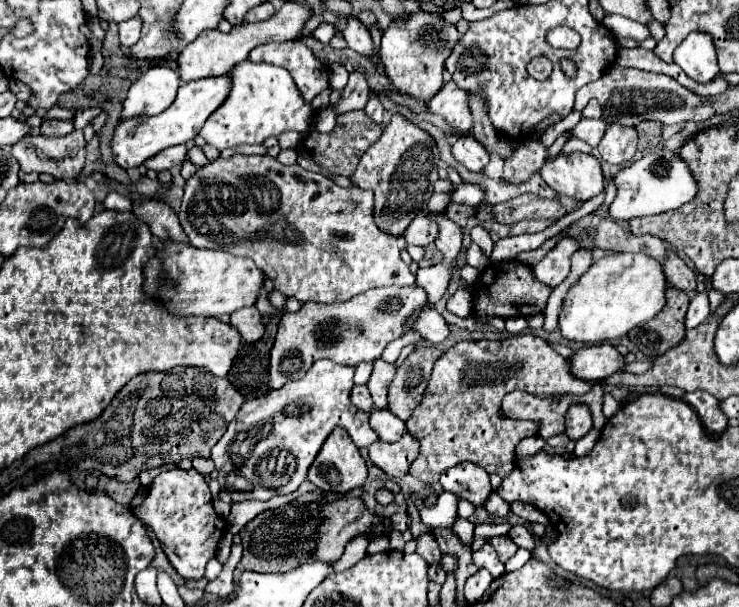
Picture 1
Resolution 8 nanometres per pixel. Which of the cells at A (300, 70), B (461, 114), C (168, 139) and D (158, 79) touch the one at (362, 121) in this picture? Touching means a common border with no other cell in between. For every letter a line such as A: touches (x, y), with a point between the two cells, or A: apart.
A: apart
B: apart
C: apart
D: apart

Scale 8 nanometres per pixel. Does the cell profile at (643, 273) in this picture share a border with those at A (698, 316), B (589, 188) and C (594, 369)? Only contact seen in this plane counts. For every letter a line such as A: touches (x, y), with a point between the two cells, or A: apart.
A: apart
B: apart
C: touches (595, 344)

